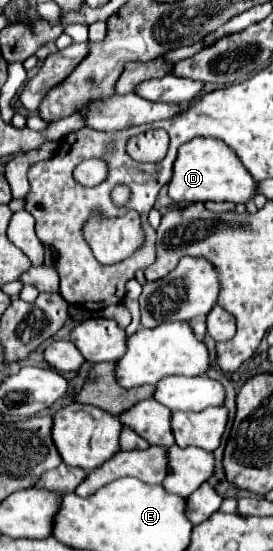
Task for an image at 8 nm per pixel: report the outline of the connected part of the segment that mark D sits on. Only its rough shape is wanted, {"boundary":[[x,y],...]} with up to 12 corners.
{"boundary":[[221,141],[179,147],[169,197],[247,203],[257,181]]}

